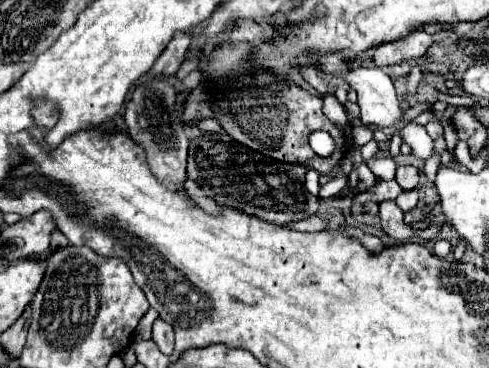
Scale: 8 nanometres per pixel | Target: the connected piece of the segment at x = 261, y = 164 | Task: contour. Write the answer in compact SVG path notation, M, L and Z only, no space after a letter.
M226 131L200 133L188 147L188 177L202 185L208 197L220 205L236 207L276 225L302 221L318 213L318 197L306 191L304 175L304 165L268 159L266 155L236 143Z

